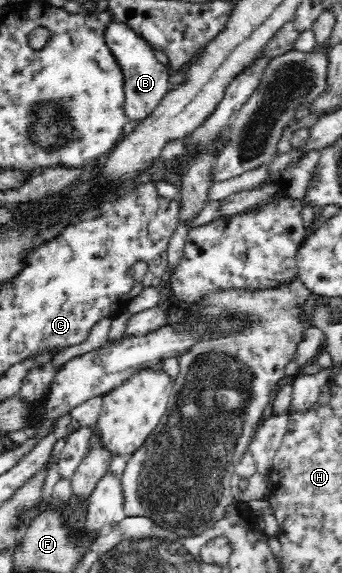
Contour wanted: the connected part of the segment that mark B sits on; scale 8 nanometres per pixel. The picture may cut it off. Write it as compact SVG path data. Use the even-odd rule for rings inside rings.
M110 23L108 28L110 49L121 64L125 76L125 113L130 121L141 123L165 98L168 89L169 67L154 57L154 48L145 37L124 23Z

